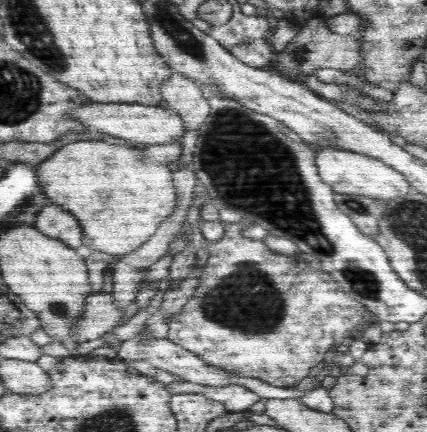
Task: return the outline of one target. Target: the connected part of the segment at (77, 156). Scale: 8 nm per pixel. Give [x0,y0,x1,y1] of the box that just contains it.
[36,140,181,258]

